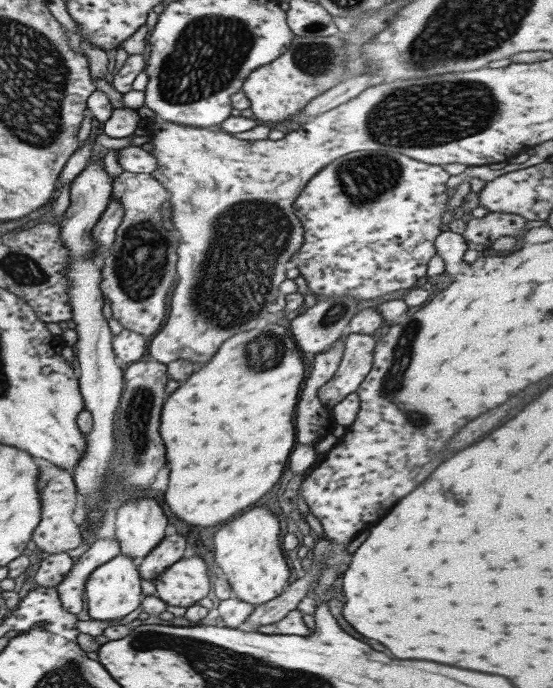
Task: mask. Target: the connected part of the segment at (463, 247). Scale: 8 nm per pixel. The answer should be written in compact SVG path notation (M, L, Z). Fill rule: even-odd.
M442 231L434 242L436 255L440 255L446 264L446 270L450 276L462 274L466 270L464 254L468 249L468 242L463 234L452 231Z

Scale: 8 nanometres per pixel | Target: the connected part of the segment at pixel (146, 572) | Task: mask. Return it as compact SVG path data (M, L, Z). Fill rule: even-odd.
M176 534L166 536L148 556L144 556L138 562L138 570L141 578L154 581L168 566L178 562L184 556L186 550L186 540L184 536Z

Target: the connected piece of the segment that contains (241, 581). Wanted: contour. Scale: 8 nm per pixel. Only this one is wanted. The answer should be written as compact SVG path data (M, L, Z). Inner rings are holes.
M254 508L220 526L214 536L215 563L228 578L237 600L260 606L282 595L289 585L290 568L280 547L280 525L268 508Z

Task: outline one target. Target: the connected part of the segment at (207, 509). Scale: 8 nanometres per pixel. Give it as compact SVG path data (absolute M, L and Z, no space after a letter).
M270 322L249 330L242 334L232 336L230 340L226 340L220 350L216 352L216 356L198 372L190 375L188 380L184 381L178 387L178 392L174 391L170 398L167 397L166 404L162 408L162 424L160 424L160 434L162 440L168 448L168 466L170 466L170 484L166 490L166 504L170 506L170 510L184 520L190 526L200 526L200 528L210 528L210 526L218 526L228 522L230 518L234 518L236 514L244 512L246 508L254 506L264 494L268 494L272 490L272 486L280 480L282 472L284 472L284 464L290 458L290 452L296 444L296 432L294 432L294 408L298 404L298 392L301 390L301 385L304 384L304 369L302 352L297 348L295 339L288 336L288 331L282 325Z

